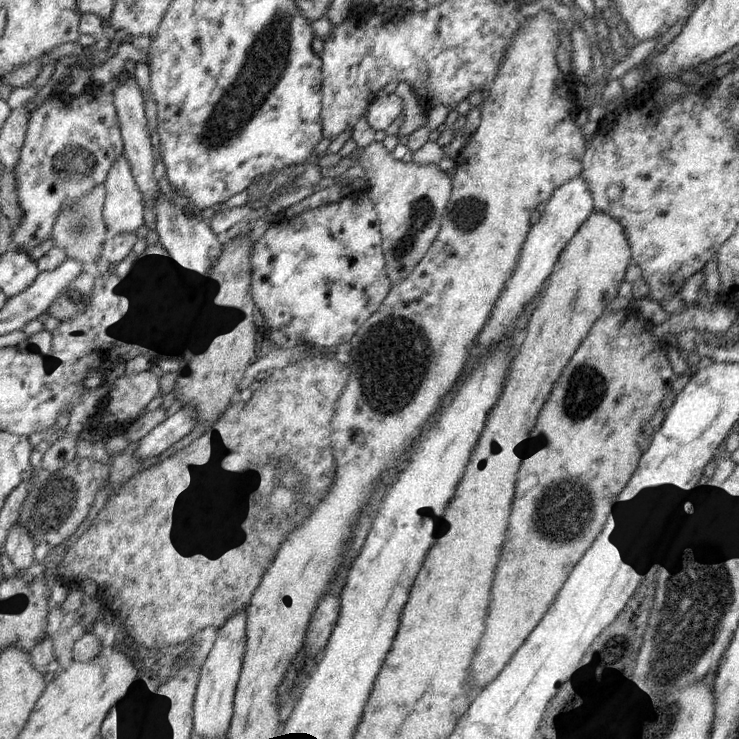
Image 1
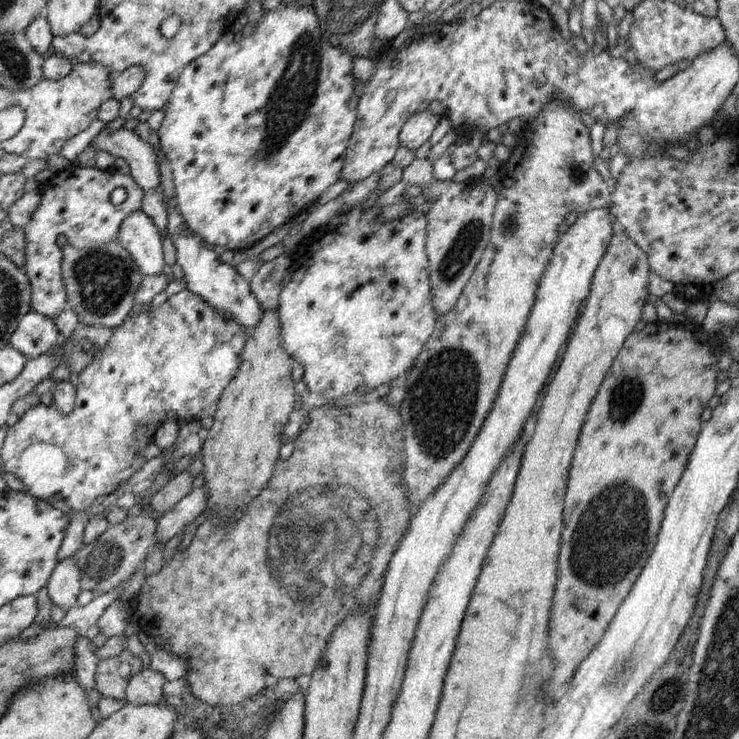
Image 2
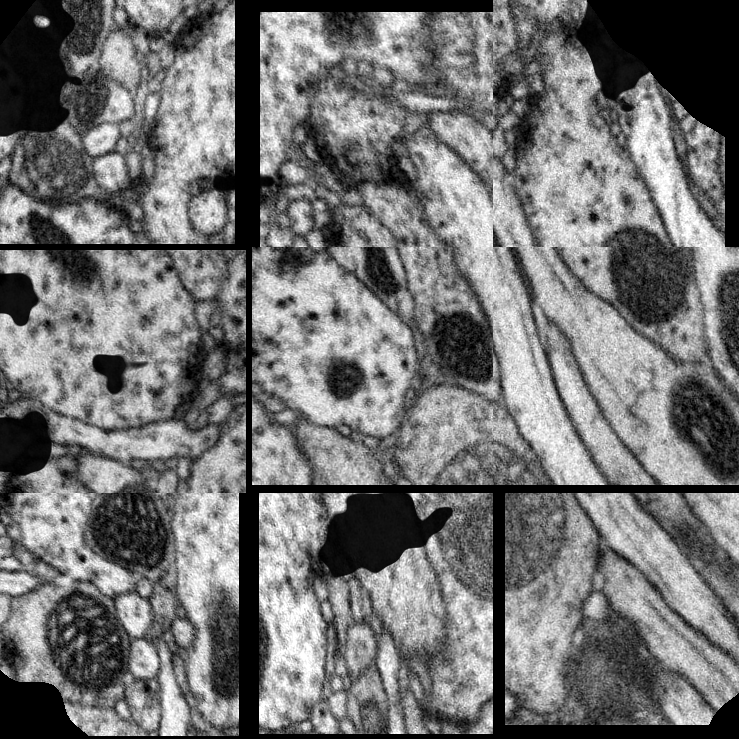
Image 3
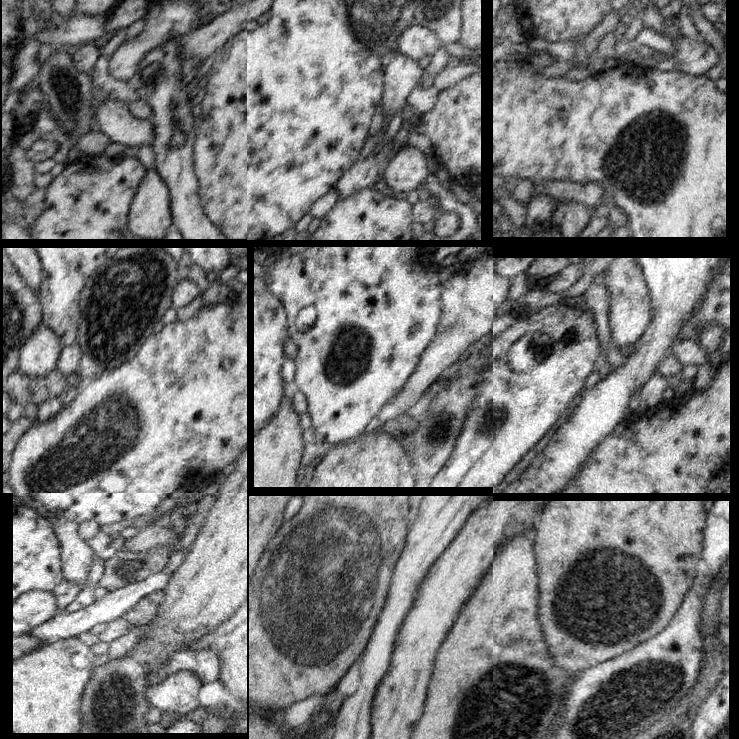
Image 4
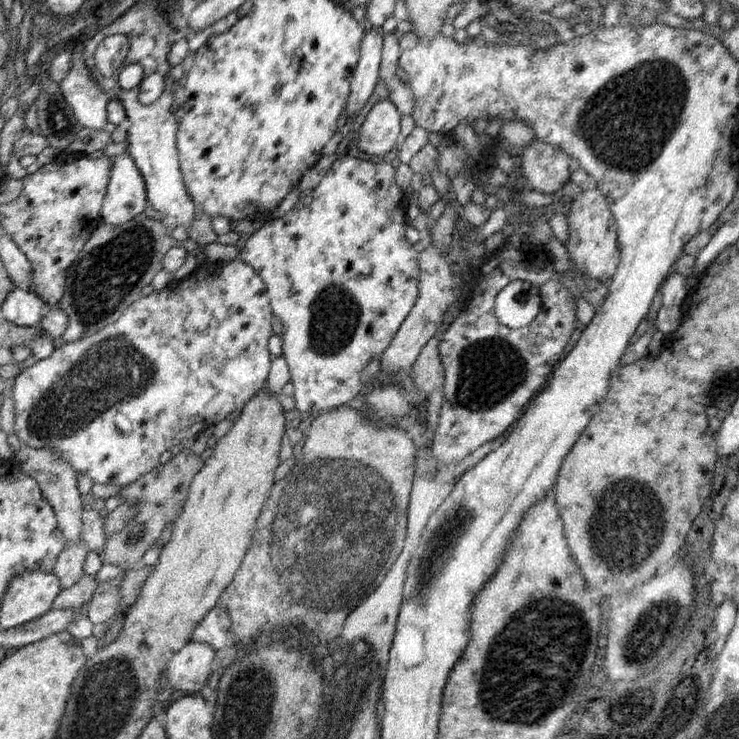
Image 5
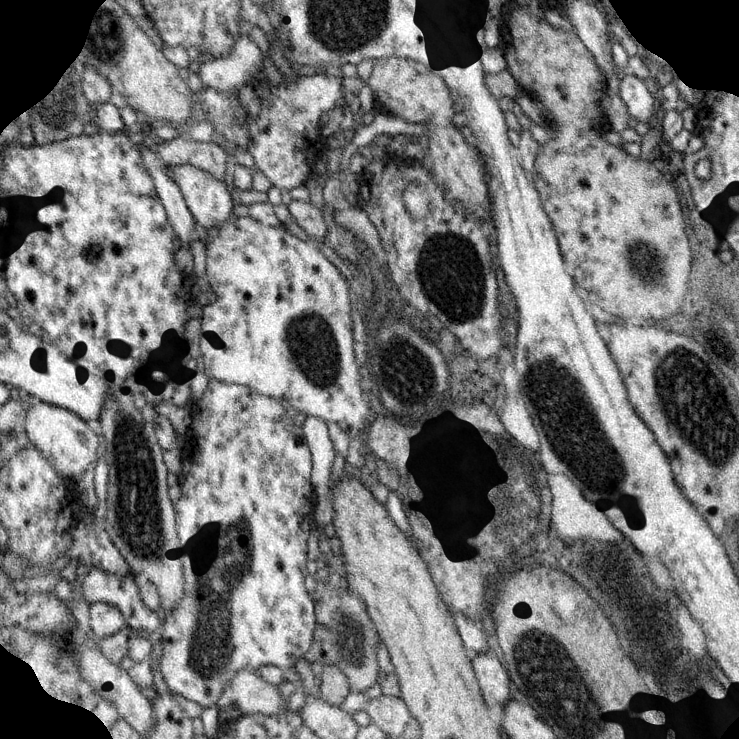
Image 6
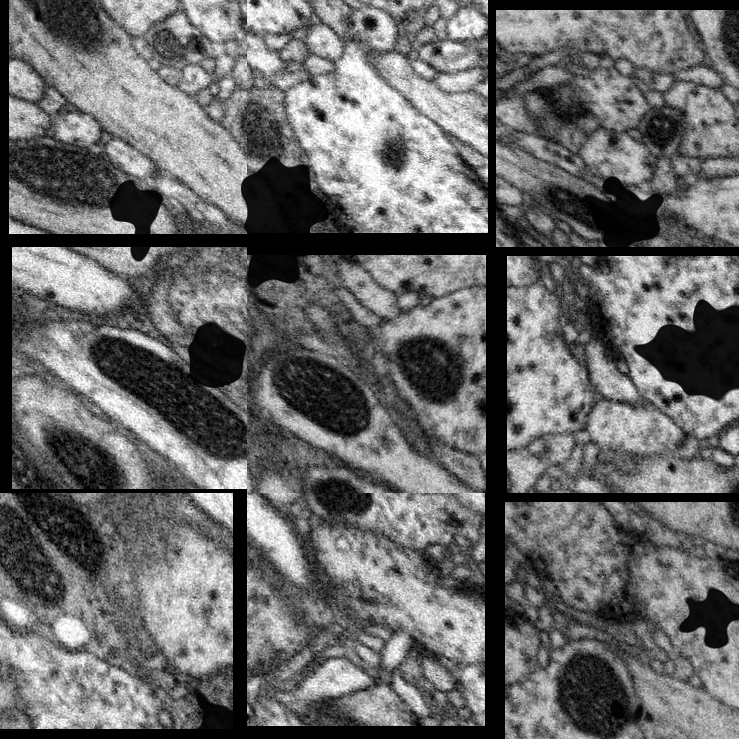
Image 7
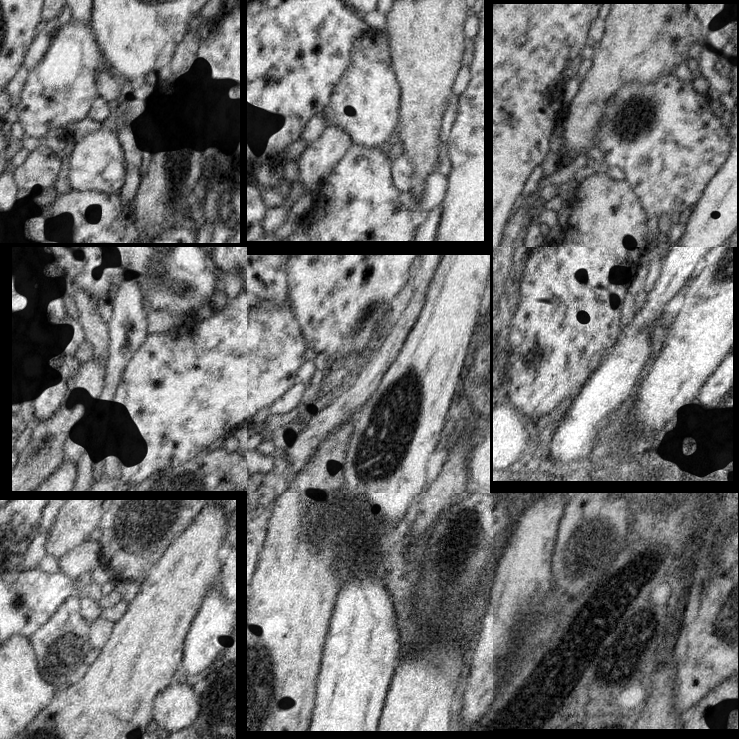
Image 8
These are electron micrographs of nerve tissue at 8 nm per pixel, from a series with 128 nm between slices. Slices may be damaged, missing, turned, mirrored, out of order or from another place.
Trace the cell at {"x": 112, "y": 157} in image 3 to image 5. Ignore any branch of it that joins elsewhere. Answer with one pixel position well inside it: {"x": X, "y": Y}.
{"x": 368, "y": 72}

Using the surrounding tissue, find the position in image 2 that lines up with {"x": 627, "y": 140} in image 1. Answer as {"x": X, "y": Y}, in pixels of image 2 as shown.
{"x": 643, "y": 171}

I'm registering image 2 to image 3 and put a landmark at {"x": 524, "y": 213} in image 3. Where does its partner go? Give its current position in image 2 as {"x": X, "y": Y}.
{"x": 600, "y": 375}

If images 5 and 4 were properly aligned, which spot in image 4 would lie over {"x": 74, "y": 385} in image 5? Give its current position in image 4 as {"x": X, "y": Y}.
{"x": 75, "y": 440}

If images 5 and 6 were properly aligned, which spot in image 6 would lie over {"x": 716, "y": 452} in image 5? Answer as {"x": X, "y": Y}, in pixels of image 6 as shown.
{"x": 657, "y": 166}

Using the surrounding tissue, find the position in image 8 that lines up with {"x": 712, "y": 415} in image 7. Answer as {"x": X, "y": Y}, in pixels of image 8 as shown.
{"x": 346, "y": 21}

